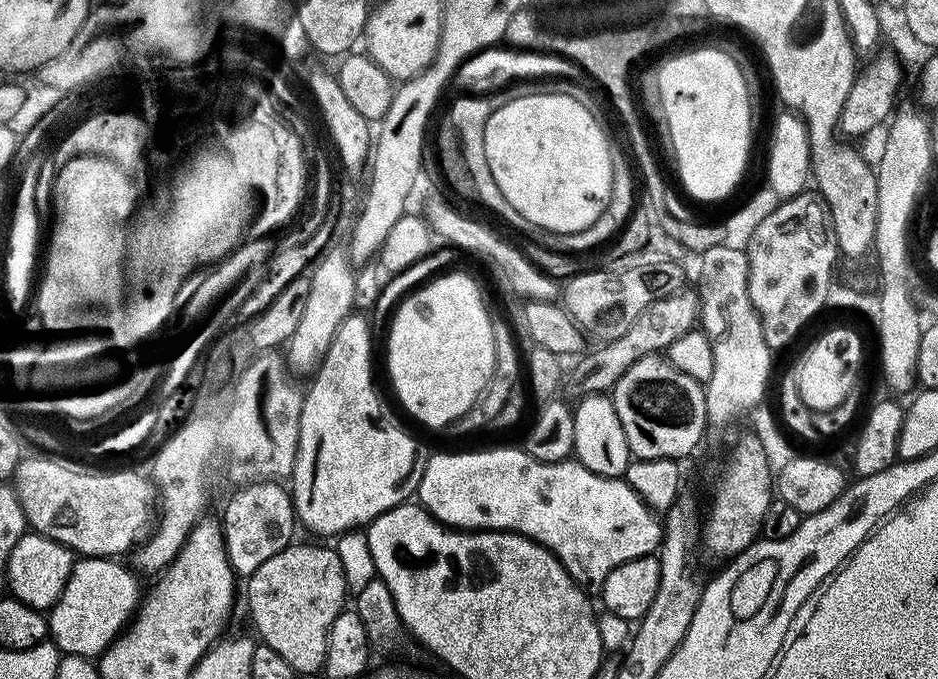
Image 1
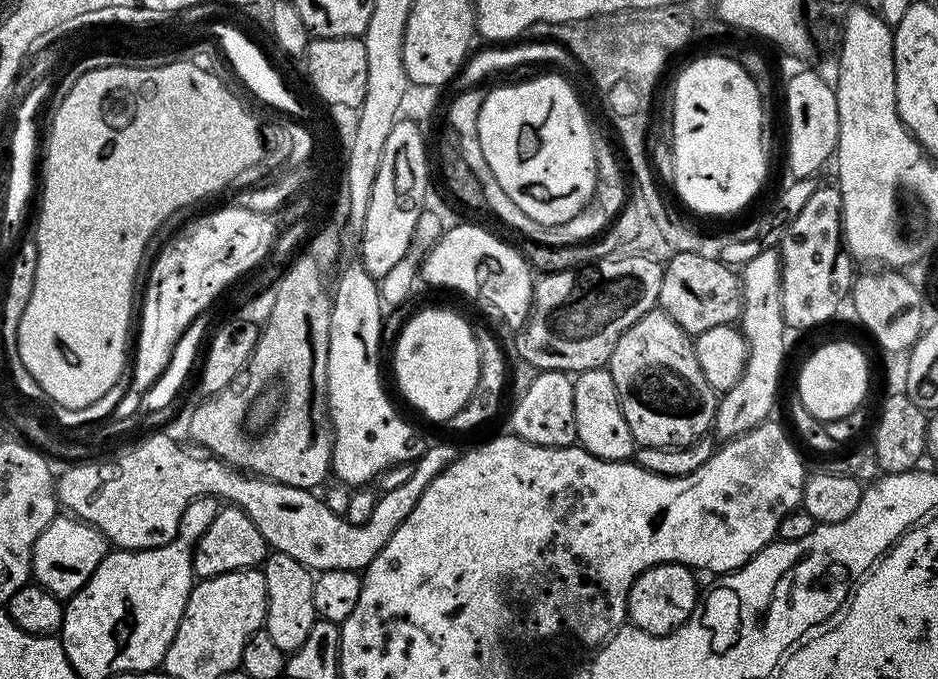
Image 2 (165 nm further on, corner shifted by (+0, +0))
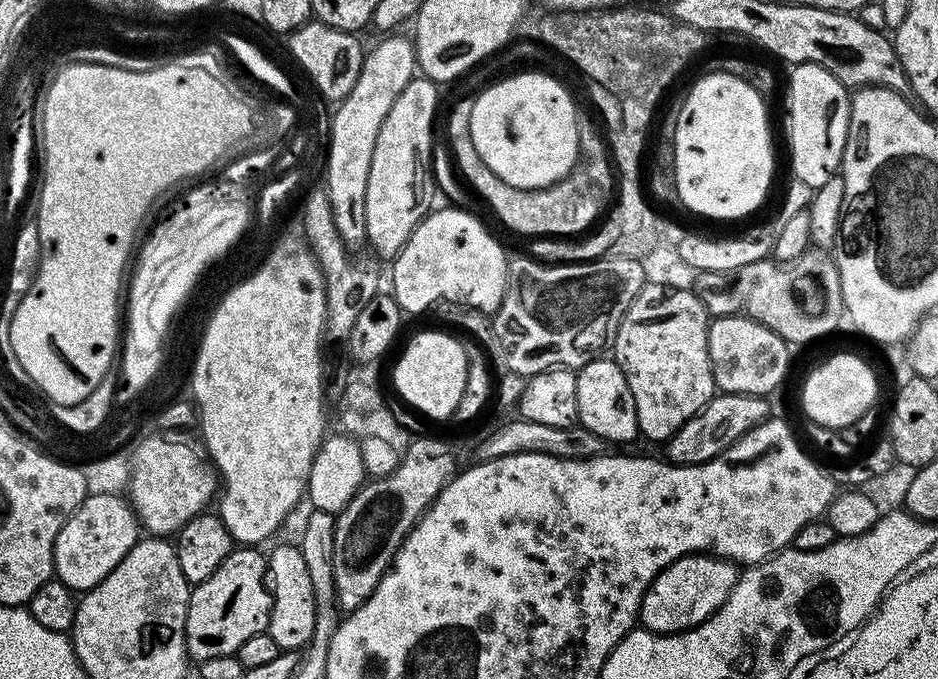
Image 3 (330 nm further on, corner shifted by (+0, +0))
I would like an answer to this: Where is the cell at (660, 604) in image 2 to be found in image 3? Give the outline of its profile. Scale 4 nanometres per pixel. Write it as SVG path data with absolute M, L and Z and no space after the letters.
M693 554L678 558L654 578L640 603L639 623L650 632L685 632L706 622L730 598L738 579L737 565L718 556Z

